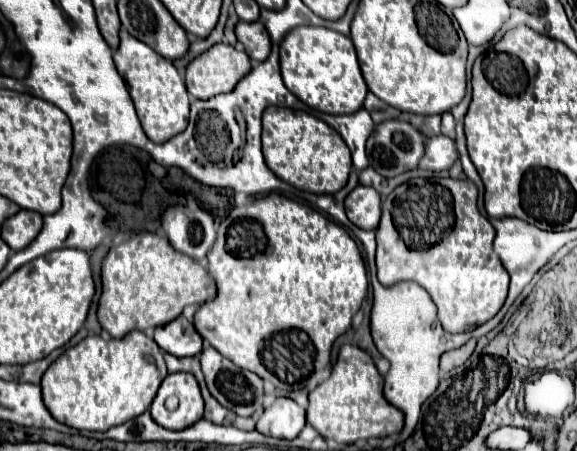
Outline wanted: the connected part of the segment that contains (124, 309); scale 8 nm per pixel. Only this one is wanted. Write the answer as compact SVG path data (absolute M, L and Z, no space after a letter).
M142 232L120 246L112 246L110 252L106 254L102 262L102 296L98 306L98 320L102 328L112 334L112 338L124 338L132 330L148 330L164 326L176 320L182 314L184 306L188 304L200 306L214 296L216 296L216 282L212 280L206 268L202 268L196 260L188 258L186 254L174 250L166 236Z

